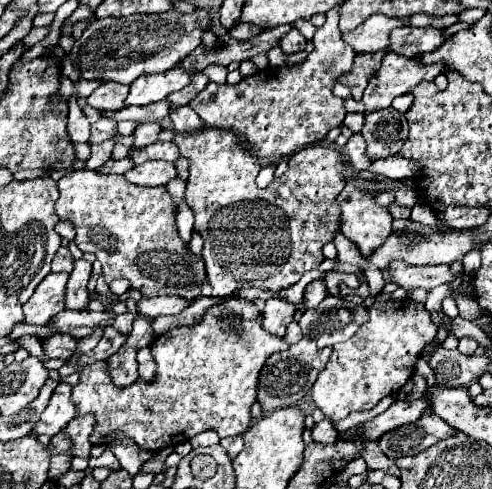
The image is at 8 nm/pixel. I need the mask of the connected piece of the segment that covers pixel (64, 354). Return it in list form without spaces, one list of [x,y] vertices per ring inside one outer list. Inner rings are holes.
[[[57,333],[51,335],[49,339],[43,339],[43,351],[47,357],[61,357],[61,359],[69,359],[73,357],[73,353],[77,351],[77,339],[65,333]]]

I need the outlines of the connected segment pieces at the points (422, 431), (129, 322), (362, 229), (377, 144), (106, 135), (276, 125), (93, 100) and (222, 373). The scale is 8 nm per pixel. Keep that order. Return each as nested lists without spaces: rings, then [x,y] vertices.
[[[429,413],[423,415],[419,421],[415,421],[415,425],[401,425],[399,429],[385,433],[379,439],[379,447],[387,457],[397,459],[405,455],[417,455],[423,449],[451,435],[455,435],[455,429],[451,429],[445,421],[441,421],[441,417]]]
[[[131,313],[117,315],[115,321],[111,323],[111,327],[115,327],[121,335],[129,335],[129,331],[131,331],[131,327],[133,327],[133,319],[135,319],[135,315],[131,315]]]
[[[347,183],[339,195],[339,207],[343,209],[341,233],[359,247],[363,257],[373,253],[389,237],[393,217],[387,207],[375,201],[375,193],[365,193]]]
[[[393,107],[377,109],[365,115],[365,127],[361,135],[367,141],[367,155],[373,159],[395,157],[409,135],[409,125],[403,113]]]
[[[99,119],[97,123],[91,125],[91,139],[89,145],[93,143],[103,143],[107,139],[113,139],[117,135],[117,121],[113,119]]]
[[[339,7],[331,9],[325,25],[315,31],[315,49],[301,65],[267,67],[251,77],[245,77],[239,85],[209,83],[207,89],[203,89],[189,103],[189,107],[207,127],[231,129],[237,133],[243,143],[265,163],[317,143],[329,129],[339,127],[345,119],[343,99],[335,97],[331,87],[341,73],[351,69],[355,51],[341,39],[337,21]]]
[[[101,83],[89,97],[87,97],[87,103],[99,111],[117,111],[117,109],[123,109],[123,101],[127,99],[127,93],[129,93],[129,85],[119,85],[119,83]]]
[[[227,299],[223,305],[211,307],[203,321],[195,327],[177,327],[169,333],[155,339],[155,347],[151,343],[151,353],[157,363],[157,377],[151,383],[135,381],[127,389],[115,389],[111,379],[107,377],[107,363],[97,361],[81,371],[79,383],[71,391],[71,399],[75,403],[75,417],[93,415],[95,429],[89,437],[93,445],[109,445],[119,439],[133,439],[145,451],[159,451],[163,447],[171,447],[183,441],[193,439],[203,431],[217,431],[219,437],[243,435],[251,425],[251,405],[255,403],[257,379],[263,363],[279,351],[285,351],[289,345],[283,339],[271,337],[261,327],[261,315],[255,313],[255,305],[243,299]]]

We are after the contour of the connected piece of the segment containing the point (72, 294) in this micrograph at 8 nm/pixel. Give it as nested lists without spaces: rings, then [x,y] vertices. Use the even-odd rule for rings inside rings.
[[[75,261],[75,269],[67,283],[67,309],[83,311],[89,305],[89,291],[87,283],[91,277],[91,263],[89,261]]]

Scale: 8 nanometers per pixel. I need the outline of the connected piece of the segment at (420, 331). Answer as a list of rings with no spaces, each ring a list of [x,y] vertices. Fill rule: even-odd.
[[[411,299],[375,301],[367,311],[369,321],[363,323],[349,341],[333,345],[329,363],[313,385],[315,407],[331,421],[339,421],[351,411],[369,411],[383,397],[399,393],[411,379],[423,347],[437,335],[429,311]]]

